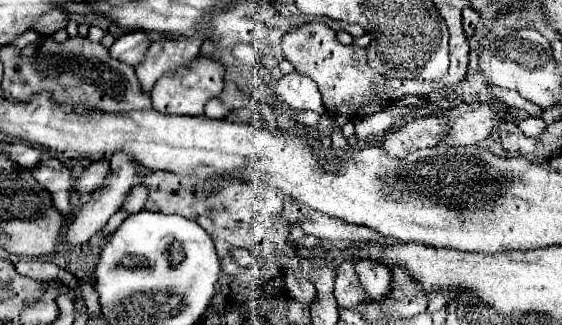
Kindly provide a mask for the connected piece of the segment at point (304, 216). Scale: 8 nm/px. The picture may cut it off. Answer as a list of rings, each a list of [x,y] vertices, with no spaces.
[[[286,199],[286,205],[282,209],[282,217],[278,219],[280,227],[284,231],[290,233],[292,227],[300,227],[306,235],[314,235],[322,241],[384,241],[384,237],[380,237],[380,233],[372,233],[372,229],[364,229],[362,225],[348,225],[346,221],[340,221],[336,217],[326,217],[316,209],[308,209],[308,205],[294,201],[294,199]]]

